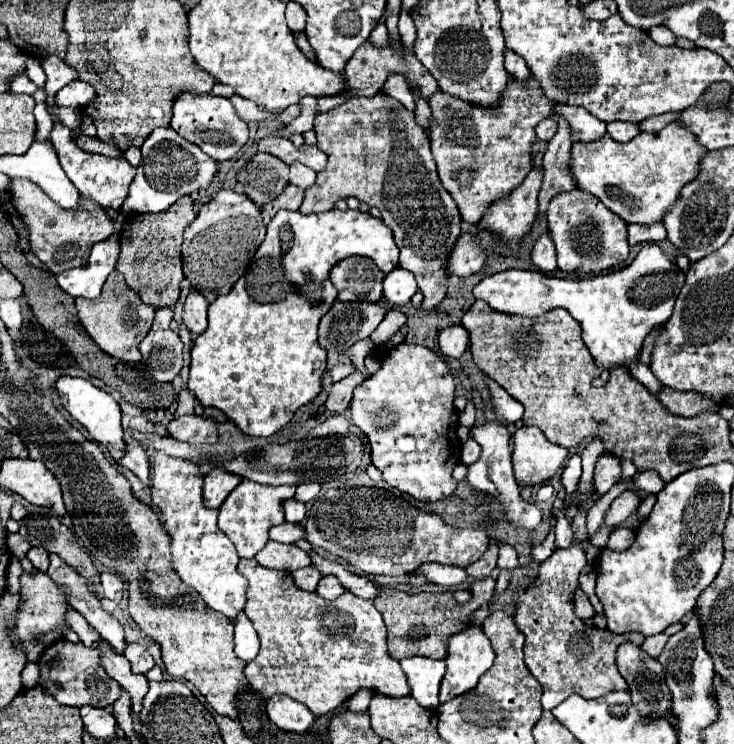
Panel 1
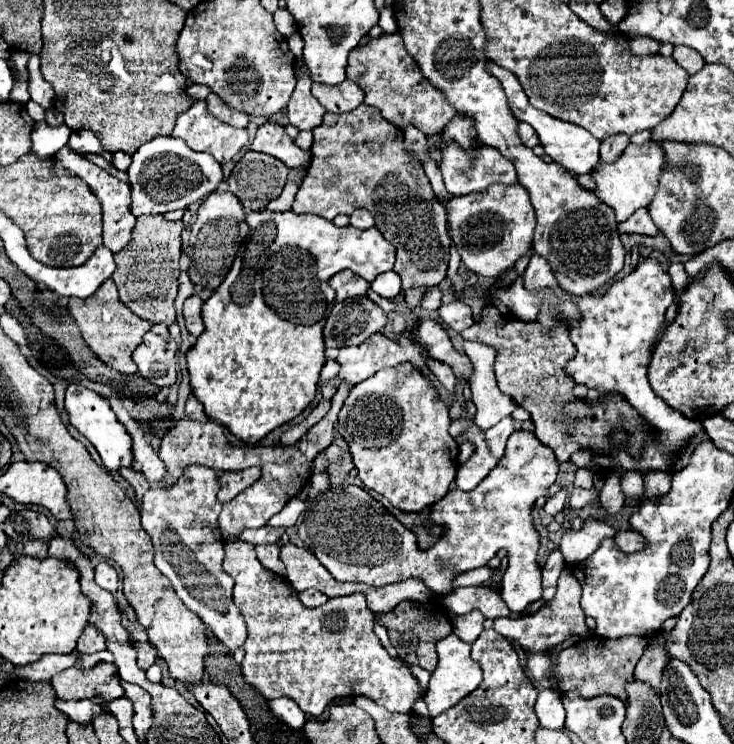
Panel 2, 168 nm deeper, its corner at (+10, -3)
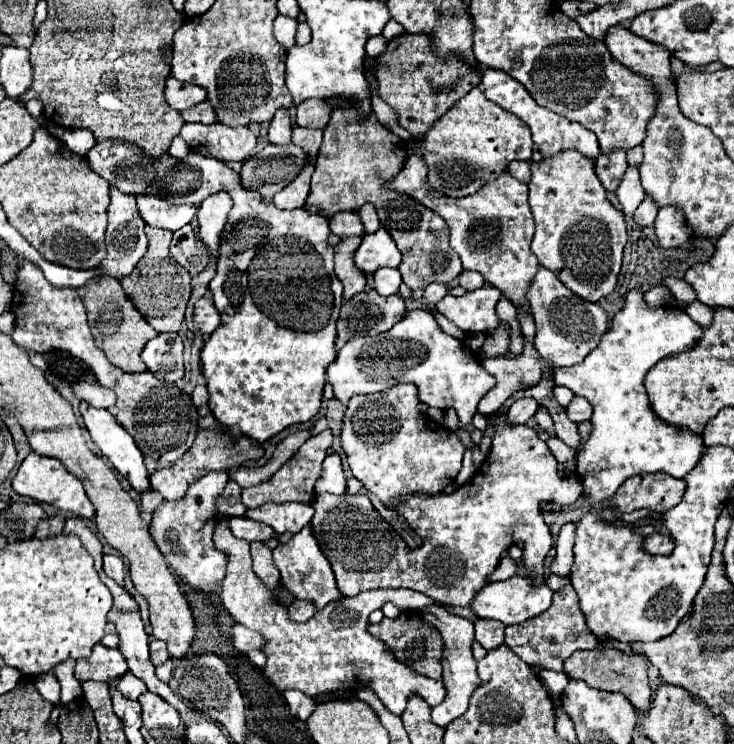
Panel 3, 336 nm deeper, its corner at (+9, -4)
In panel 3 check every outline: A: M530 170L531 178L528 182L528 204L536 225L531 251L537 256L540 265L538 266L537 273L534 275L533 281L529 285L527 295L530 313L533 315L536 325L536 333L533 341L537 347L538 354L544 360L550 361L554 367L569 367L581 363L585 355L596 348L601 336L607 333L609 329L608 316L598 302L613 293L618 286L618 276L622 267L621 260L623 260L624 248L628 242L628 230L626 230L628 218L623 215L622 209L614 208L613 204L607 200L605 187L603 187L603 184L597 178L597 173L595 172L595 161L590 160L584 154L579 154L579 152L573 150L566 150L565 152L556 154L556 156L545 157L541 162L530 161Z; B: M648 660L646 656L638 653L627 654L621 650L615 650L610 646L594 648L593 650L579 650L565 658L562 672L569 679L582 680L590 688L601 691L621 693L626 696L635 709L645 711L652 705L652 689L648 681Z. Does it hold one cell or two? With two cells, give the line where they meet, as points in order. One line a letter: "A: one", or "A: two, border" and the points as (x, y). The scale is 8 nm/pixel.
A: two, border (540, 266), (542, 265), (549, 269), (574, 293), (584, 299), (597, 303)
B: one

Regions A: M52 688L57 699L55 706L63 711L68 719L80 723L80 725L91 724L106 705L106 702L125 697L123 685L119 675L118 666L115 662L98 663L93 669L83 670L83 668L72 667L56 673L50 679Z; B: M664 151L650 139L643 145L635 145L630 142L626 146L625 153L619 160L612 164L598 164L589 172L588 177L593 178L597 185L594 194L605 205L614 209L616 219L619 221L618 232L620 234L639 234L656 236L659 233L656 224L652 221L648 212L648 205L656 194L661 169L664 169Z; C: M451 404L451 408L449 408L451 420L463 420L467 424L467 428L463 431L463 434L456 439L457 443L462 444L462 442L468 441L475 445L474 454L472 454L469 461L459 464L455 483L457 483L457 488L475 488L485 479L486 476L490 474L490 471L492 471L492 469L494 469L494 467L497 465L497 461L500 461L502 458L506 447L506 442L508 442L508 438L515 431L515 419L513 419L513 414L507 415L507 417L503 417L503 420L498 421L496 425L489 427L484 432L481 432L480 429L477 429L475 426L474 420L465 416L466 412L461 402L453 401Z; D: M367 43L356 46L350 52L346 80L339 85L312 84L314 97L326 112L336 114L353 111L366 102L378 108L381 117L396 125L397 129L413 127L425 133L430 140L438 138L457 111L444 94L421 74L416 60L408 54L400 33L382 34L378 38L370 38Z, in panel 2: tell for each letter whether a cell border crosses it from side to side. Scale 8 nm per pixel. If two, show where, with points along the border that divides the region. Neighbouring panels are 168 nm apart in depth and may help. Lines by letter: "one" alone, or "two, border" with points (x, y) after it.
A: two, border (57, 698), (76, 700), (85, 698), (103, 707)
B: two, border (647, 208), (641, 206), (623, 221), (619, 222)
C: one
D: two, border (346, 78), (349, 78), (363, 91), (364, 101)

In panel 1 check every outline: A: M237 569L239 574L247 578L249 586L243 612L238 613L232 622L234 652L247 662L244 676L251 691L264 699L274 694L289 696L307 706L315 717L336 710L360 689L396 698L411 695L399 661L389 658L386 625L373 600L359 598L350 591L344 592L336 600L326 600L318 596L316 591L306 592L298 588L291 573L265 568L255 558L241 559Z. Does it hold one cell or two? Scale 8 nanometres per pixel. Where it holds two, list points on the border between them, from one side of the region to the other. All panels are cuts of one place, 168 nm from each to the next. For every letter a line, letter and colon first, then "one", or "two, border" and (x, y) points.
A: two, border (243, 611), (253, 625), (259, 640), (257, 654), (247, 662)

